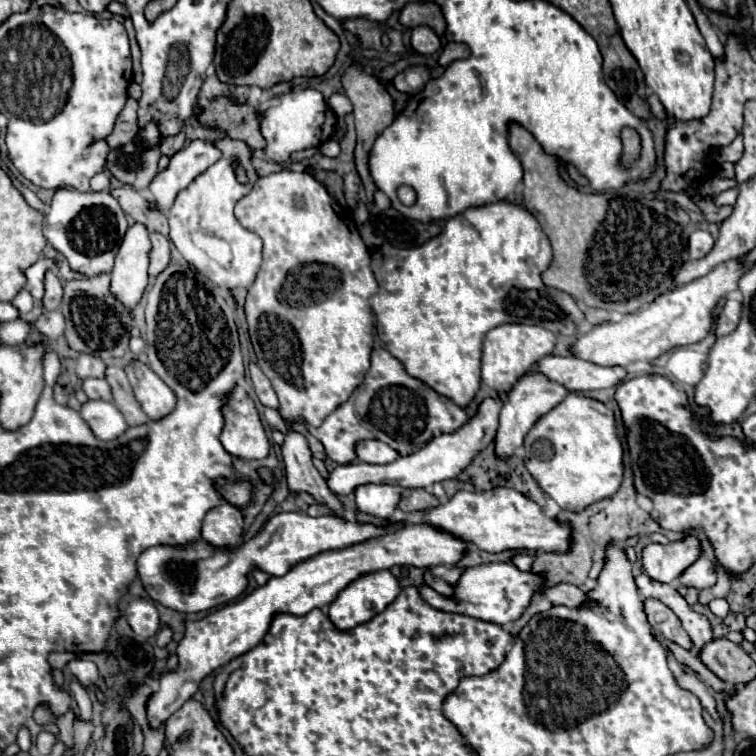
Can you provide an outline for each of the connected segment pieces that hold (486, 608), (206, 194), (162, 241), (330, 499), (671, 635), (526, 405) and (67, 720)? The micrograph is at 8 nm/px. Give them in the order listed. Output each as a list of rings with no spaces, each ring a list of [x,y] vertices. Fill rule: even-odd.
[[[481,564],[473,568],[465,568],[461,578],[455,584],[455,600],[451,596],[441,596],[437,594],[431,586],[421,584],[417,586],[421,598],[435,610],[441,612],[455,612],[455,614],[467,614],[471,618],[479,618],[485,622],[495,622],[495,624],[509,624],[515,622],[521,612],[529,606],[533,592],[539,588],[543,580],[533,574],[533,572],[521,572],[519,568],[511,564]]]
[[[219,140],[215,142],[223,156],[203,174],[199,174],[185,190],[181,190],[169,210],[169,226],[171,226],[171,240],[183,258],[193,264],[207,280],[213,284],[235,290],[247,288],[253,284],[259,264],[261,264],[261,248],[263,242],[257,234],[245,230],[233,216],[235,202],[245,196],[253,184],[257,182],[255,168],[251,166],[251,150],[241,140]],[[231,158],[239,158],[241,166],[247,174],[247,184],[241,184],[235,176],[235,168]]]
[[[153,232],[151,234],[151,244],[153,244],[153,250],[151,250],[149,276],[155,278],[159,272],[163,272],[169,266],[171,250],[169,250],[169,240],[165,236],[161,236],[159,232]]]
[[[289,432],[283,442],[283,462],[287,472],[287,482],[291,492],[309,492],[315,500],[323,502],[333,516],[343,518],[343,504],[341,500],[327,488],[321,474],[315,470],[311,462],[311,450],[303,436],[297,432]]]
[[[645,600],[645,612],[649,618],[649,624],[659,630],[665,638],[673,640],[675,644],[679,644],[681,648],[689,650],[691,648],[691,638],[687,636],[687,632],[683,630],[679,618],[659,600]]]
[[[535,368],[527,370],[517,384],[511,388],[511,392],[507,394],[507,400],[501,408],[501,418],[499,418],[499,430],[497,430],[497,456],[507,458],[511,454],[515,454],[515,450],[523,444],[525,434],[531,430],[531,426],[543,416],[547,414],[551,408],[555,408],[563,398],[567,396],[567,388],[563,388],[561,384],[549,380],[547,376],[543,376],[541,372],[537,372]]]
[[[69,710],[65,716],[57,718],[55,724],[59,726],[59,740],[65,744],[65,746],[73,746],[73,710]]]

